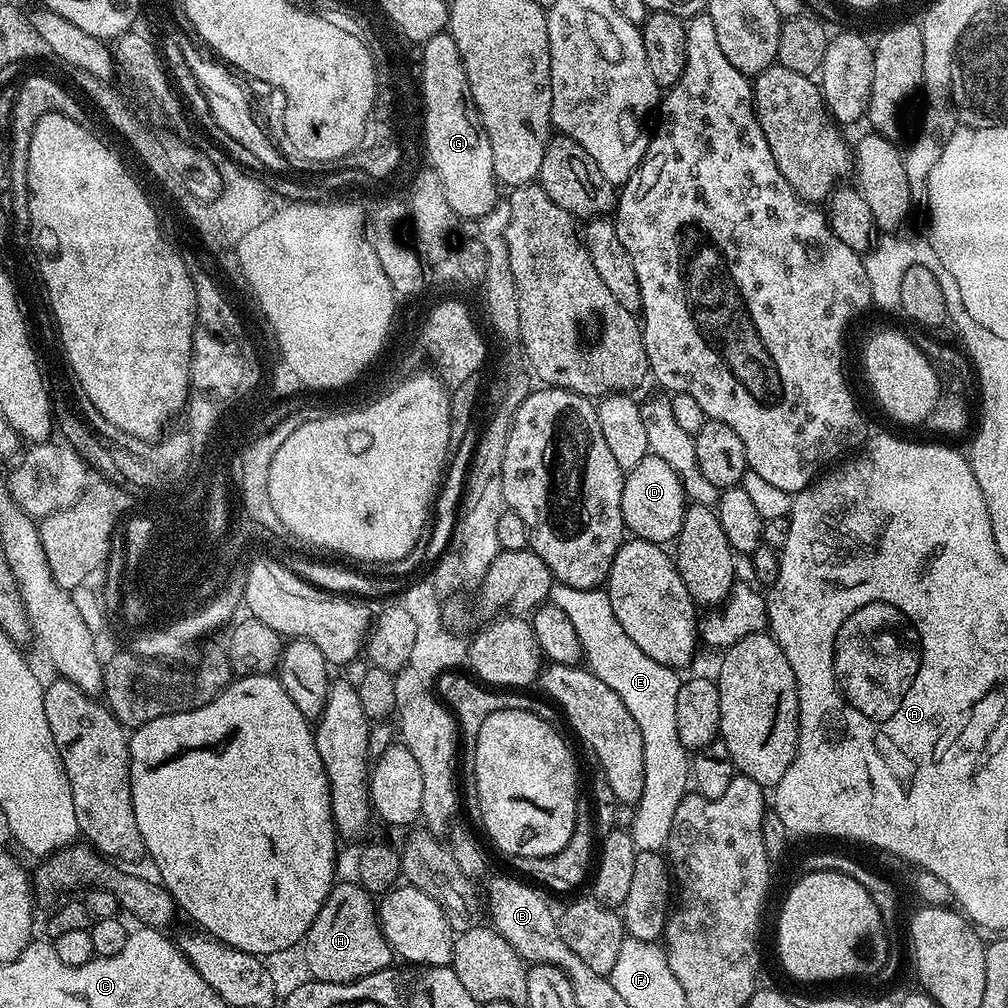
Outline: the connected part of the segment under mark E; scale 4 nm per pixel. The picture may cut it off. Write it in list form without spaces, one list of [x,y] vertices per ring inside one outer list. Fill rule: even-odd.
[[[556,582],[552,585],[550,603],[561,610],[566,610],[570,622],[574,622],[574,630],[578,630],[580,635],[584,651],[583,663],[589,672],[602,678],[602,682],[606,682],[606,686],[610,686],[610,690],[614,690],[614,694],[622,698],[622,702],[626,702],[626,710],[630,710],[638,731],[642,734],[642,759],[646,779],[642,786],[642,798],[634,806],[633,812],[636,813],[633,814],[632,825],[630,825],[634,846],[637,852],[660,852],[667,849],[670,826],[674,826],[674,810],[678,810],[678,802],[690,788],[690,752],[682,746],[678,738],[678,714],[674,714],[678,703],[678,690],[682,683],[681,677],[676,677],[679,676],[677,669],[667,668],[654,662],[654,658],[642,654],[642,650],[634,646],[633,640],[626,635],[626,630],[622,630],[622,622],[614,618],[614,606],[610,606],[607,591],[600,588],[575,588]]]

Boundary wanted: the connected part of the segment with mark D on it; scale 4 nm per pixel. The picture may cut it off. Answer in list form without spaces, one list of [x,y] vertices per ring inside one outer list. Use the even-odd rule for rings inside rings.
[[[649,454],[625,475],[622,486],[622,518],[625,529],[635,539],[661,546],[671,545],[682,530],[685,507],[683,482],[665,459]]]

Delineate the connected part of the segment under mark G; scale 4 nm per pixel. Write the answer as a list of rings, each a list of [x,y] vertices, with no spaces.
[[[447,31],[439,32],[434,38],[430,38],[422,46],[424,51],[423,62],[425,64],[425,79],[427,81],[427,97],[429,113],[422,119],[422,125],[424,125],[424,148],[428,151],[427,163],[438,174],[438,178],[442,178],[442,190],[446,190],[446,202],[450,202],[450,210],[461,221],[474,220],[481,221],[484,216],[490,214],[494,210],[498,195],[496,195],[496,188],[498,189],[498,181],[494,174],[494,150],[490,150],[490,138],[486,134],[484,129],[484,123],[480,120],[480,111],[476,109],[476,103],[472,97],[472,91],[470,90],[470,82],[466,78],[466,70],[464,69],[464,63],[462,58],[458,54],[458,46],[454,42],[454,38]]]

